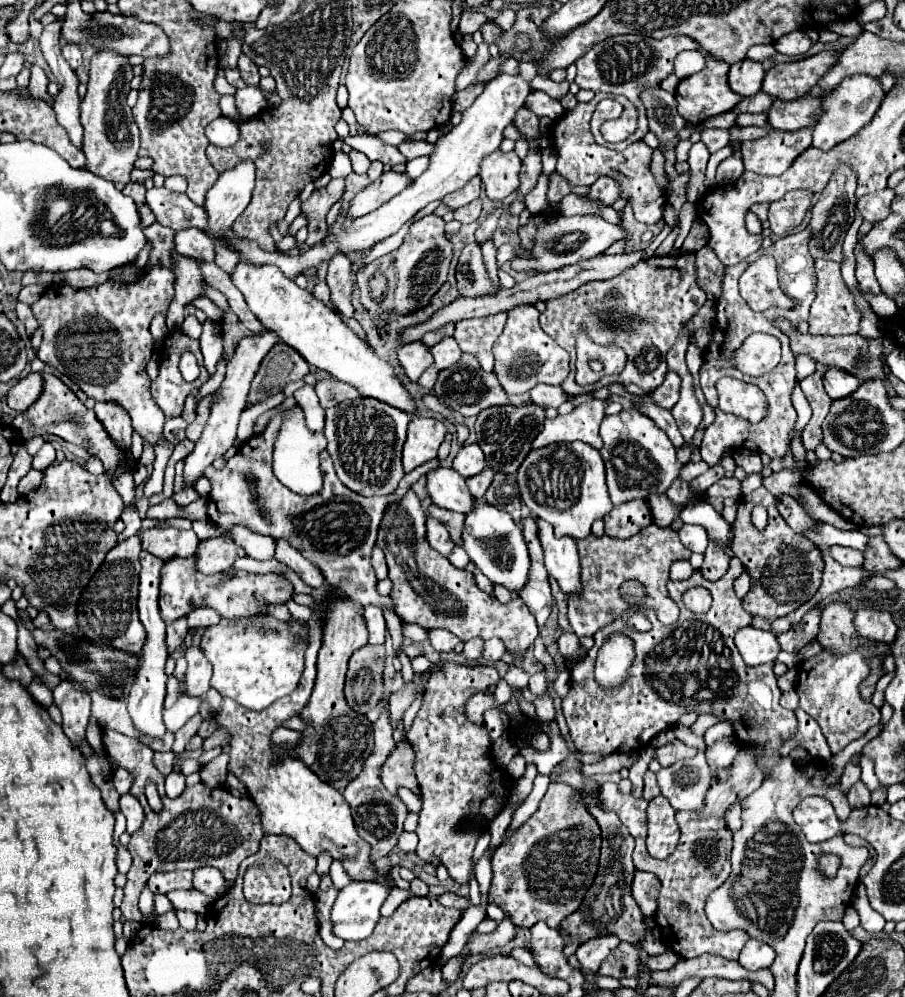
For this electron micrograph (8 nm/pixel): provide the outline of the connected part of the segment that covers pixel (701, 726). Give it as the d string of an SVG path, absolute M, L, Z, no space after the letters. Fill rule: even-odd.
M700 714L698 720L690 726L690 730L696 734L696 736L702 736L710 726L714 726L716 722L720 722L716 716L710 716L710 714Z

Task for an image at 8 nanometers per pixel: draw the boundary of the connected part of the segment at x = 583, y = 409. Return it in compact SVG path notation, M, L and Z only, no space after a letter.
M590 400L586 404L576 406L566 416L556 416L552 420L546 418L544 430L534 440L534 448L556 442L574 442L574 440L588 442L594 448L602 448L602 438L598 430L600 422L606 416L604 410L608 404L610 400Z

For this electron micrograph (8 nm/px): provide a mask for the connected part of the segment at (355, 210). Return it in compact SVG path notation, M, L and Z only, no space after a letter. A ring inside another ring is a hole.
M394 170L382 172L382 176L378 180L374 180L370 186L366 186L362 192L356 194L356 198L352 200L352 206L348 210L348 216L360 218L360 216L376 210L378 206L388 202L392 196L396 196L410 184L412 184L412 178L406 172L394 172Z

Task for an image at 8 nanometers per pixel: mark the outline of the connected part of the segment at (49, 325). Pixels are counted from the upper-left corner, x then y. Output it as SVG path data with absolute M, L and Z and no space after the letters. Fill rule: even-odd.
M152 266L152 268L146 268L136 282L128 282L128 284L126 284L126 282L114 282L114 280L108 280L108 282L98 284L98 286L90 286L90 288L72 288L72 286L68 286L68 284L52 284L50 288L44 290L44 294L40 296L40 300L32 304L32 312L34 312L34 318L38 320L38 328L42 328L42 344L40 344L38 352L36 352L38 358L40 358L42 362L46 362L48 366L54 366L58 372L70 376L70 378L72 378L88 396L92 396L94 400L110 400L110 398L112 398L112 400L118 400L118 404L122 404L122 406L130 412L132 428L134 428L136 432L140 432L142 438L150 440L152 444L156 444L156 442L162 438L164 414L162 414L162 410L154 404L154 400L150 398L150 380L148 380L148 376L146 376L146 372L144 372L144 368L146 368L146 364L148 364L148 360L150 360L150 356L152 356L152 336L150 336L148 326L150 326L150 322L152 322L152 318L154 318L156 314L166 314L166 312L168 312L168 306L170 306L172 298L174 298L174 272L170 272L170 268L166 268L166 266L162 266L162 268L160 268L160 266Z

